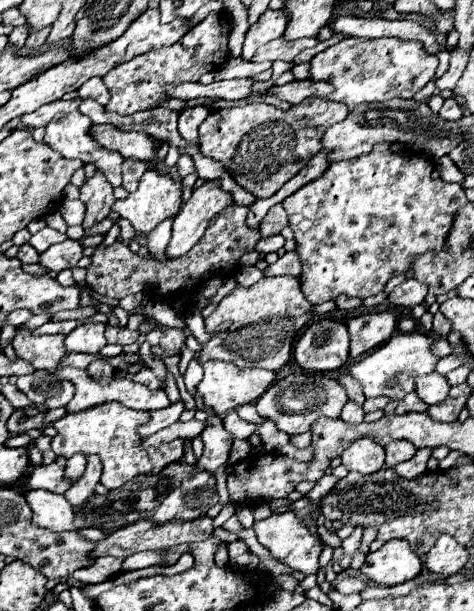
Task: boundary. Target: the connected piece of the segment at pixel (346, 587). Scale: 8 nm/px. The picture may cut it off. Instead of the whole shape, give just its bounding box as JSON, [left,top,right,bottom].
[335,578,371,594]

